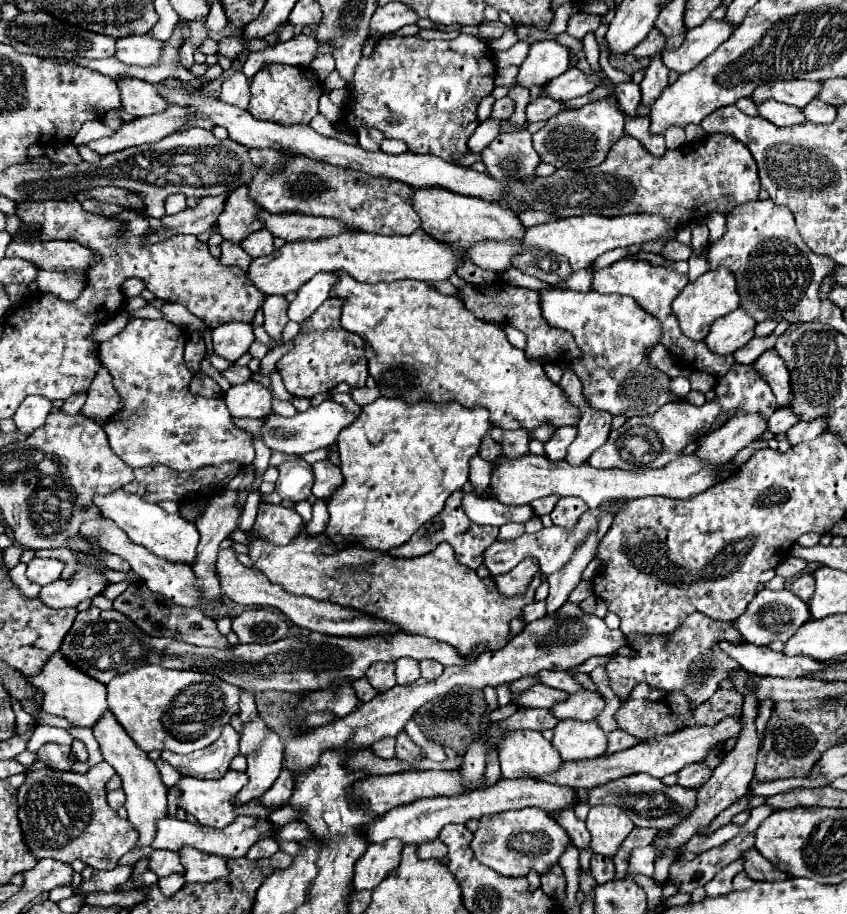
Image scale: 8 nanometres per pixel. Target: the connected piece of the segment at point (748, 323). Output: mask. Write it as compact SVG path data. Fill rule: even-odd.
M738 308L722 320L714 322L714 328L706 336L706 344L712 352L718 352L722 356L732 354L754 338L754 326L756 320L748 316L746 310Z

